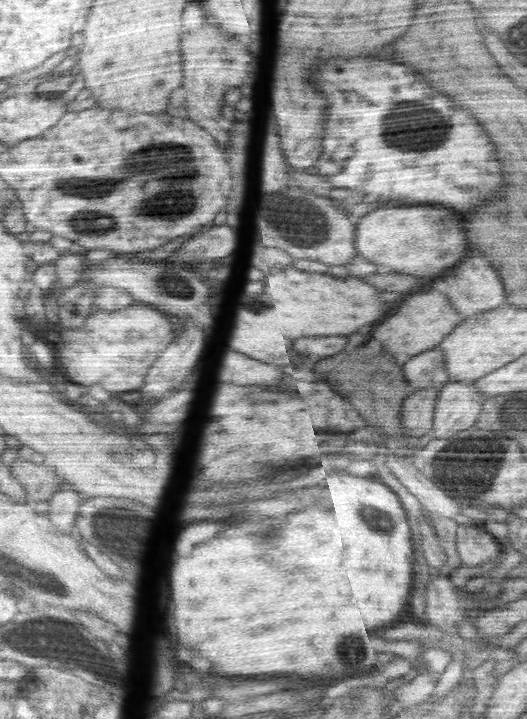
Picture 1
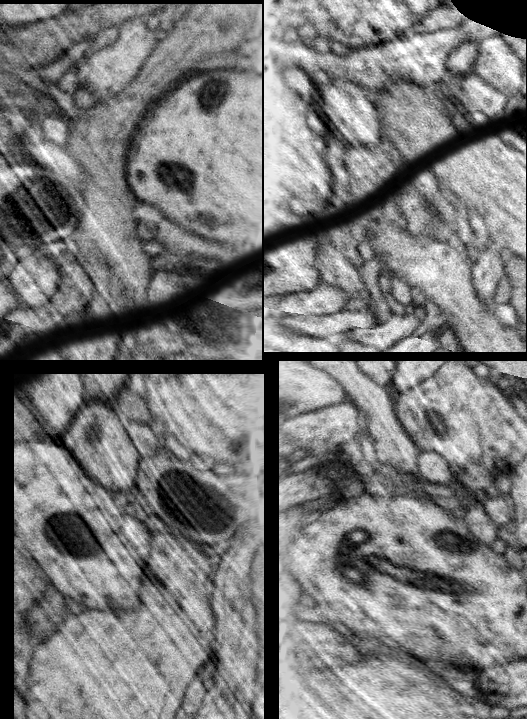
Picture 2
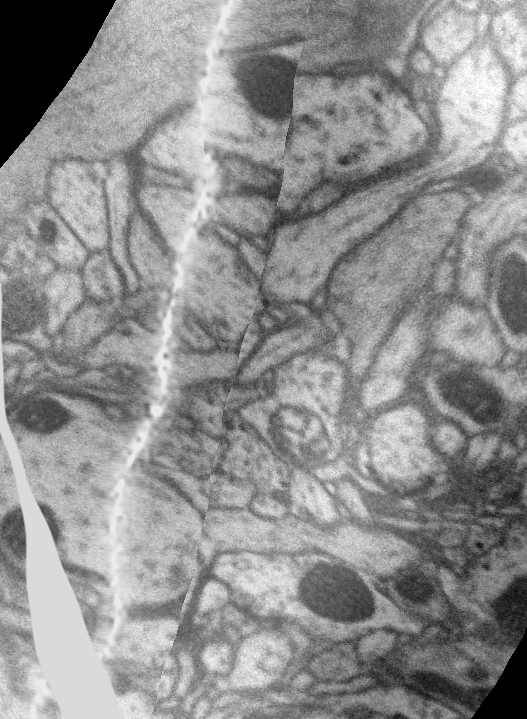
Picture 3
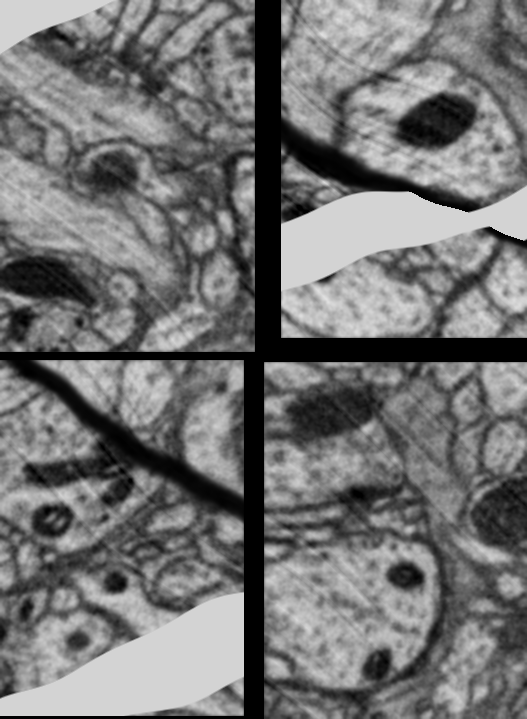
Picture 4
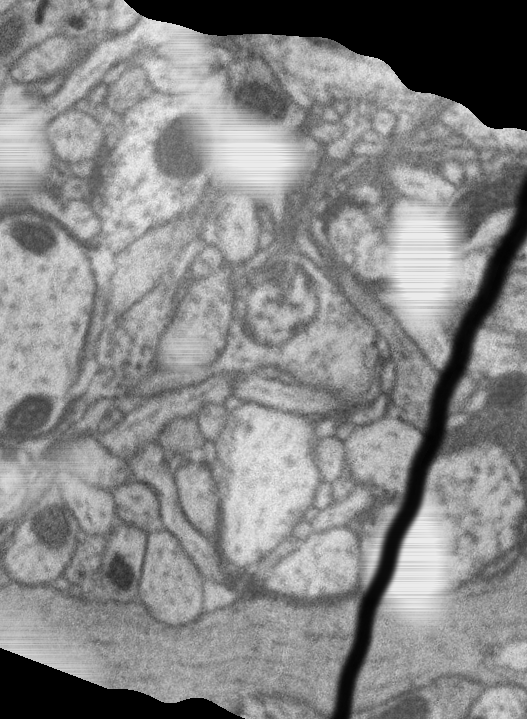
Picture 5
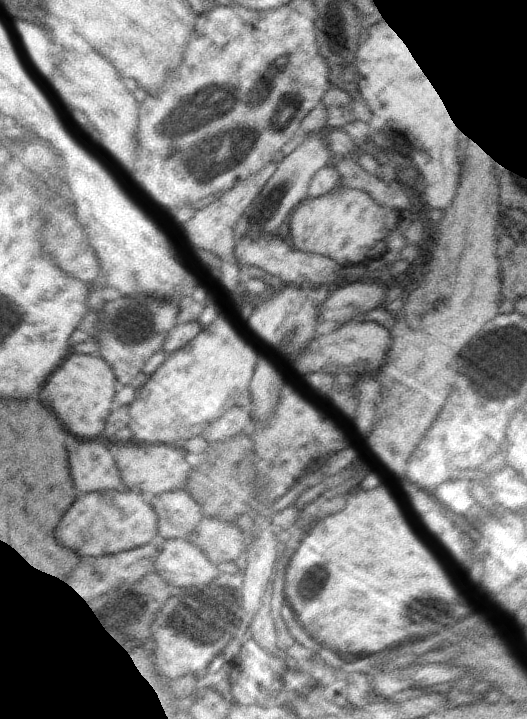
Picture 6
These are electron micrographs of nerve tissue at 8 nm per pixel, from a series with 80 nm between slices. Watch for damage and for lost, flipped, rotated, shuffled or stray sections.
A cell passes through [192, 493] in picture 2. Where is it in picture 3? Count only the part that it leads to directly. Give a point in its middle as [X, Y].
[247, 213]

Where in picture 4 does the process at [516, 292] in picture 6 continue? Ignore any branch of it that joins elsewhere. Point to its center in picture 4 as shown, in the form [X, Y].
[26, 140]

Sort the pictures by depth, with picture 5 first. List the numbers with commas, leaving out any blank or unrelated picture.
5, 3, 6, 1, 4, 2

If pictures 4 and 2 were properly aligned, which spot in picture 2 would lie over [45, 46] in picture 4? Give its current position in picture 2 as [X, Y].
[514, 383]

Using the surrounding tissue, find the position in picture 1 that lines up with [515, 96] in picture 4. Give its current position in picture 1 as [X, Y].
[495, 109]

